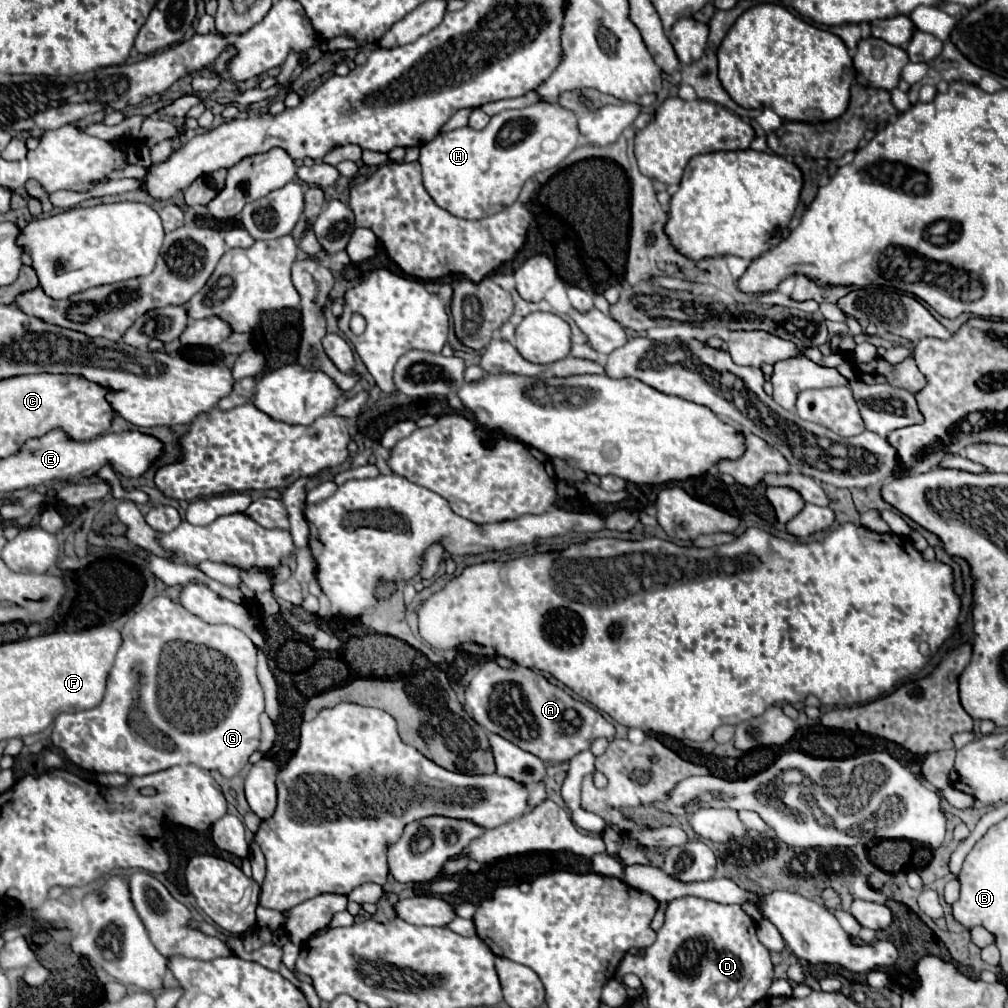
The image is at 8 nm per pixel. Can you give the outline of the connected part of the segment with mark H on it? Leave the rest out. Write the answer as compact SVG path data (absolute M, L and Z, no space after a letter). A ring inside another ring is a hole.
M536 103L524 109L498 113L480 131L462 127L440 133L434 141L420 147L418 161L422 165L426 191L442 209L462 219L482 219L510 207L528 179L535 179L543 185L557 171L559 173L579 162L566 161L566 157L584 145L589 144L580 135L576 113L556 103ZM510 119L524 119L528 131L522 141L504 147L498 143L498 131Z

